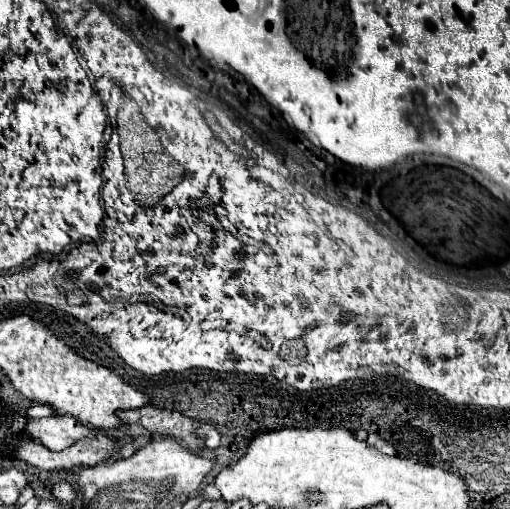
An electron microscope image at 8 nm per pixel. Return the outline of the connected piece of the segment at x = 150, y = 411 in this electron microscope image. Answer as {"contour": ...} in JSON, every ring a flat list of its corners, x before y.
{"contour":[[145,405,139,409,131,409,131,411,117,411,117,415,127,425,139,423,151,433,169,435,193,451,201,451,205,447,205,439,195,433,201,427,201,423,179,411]]}

